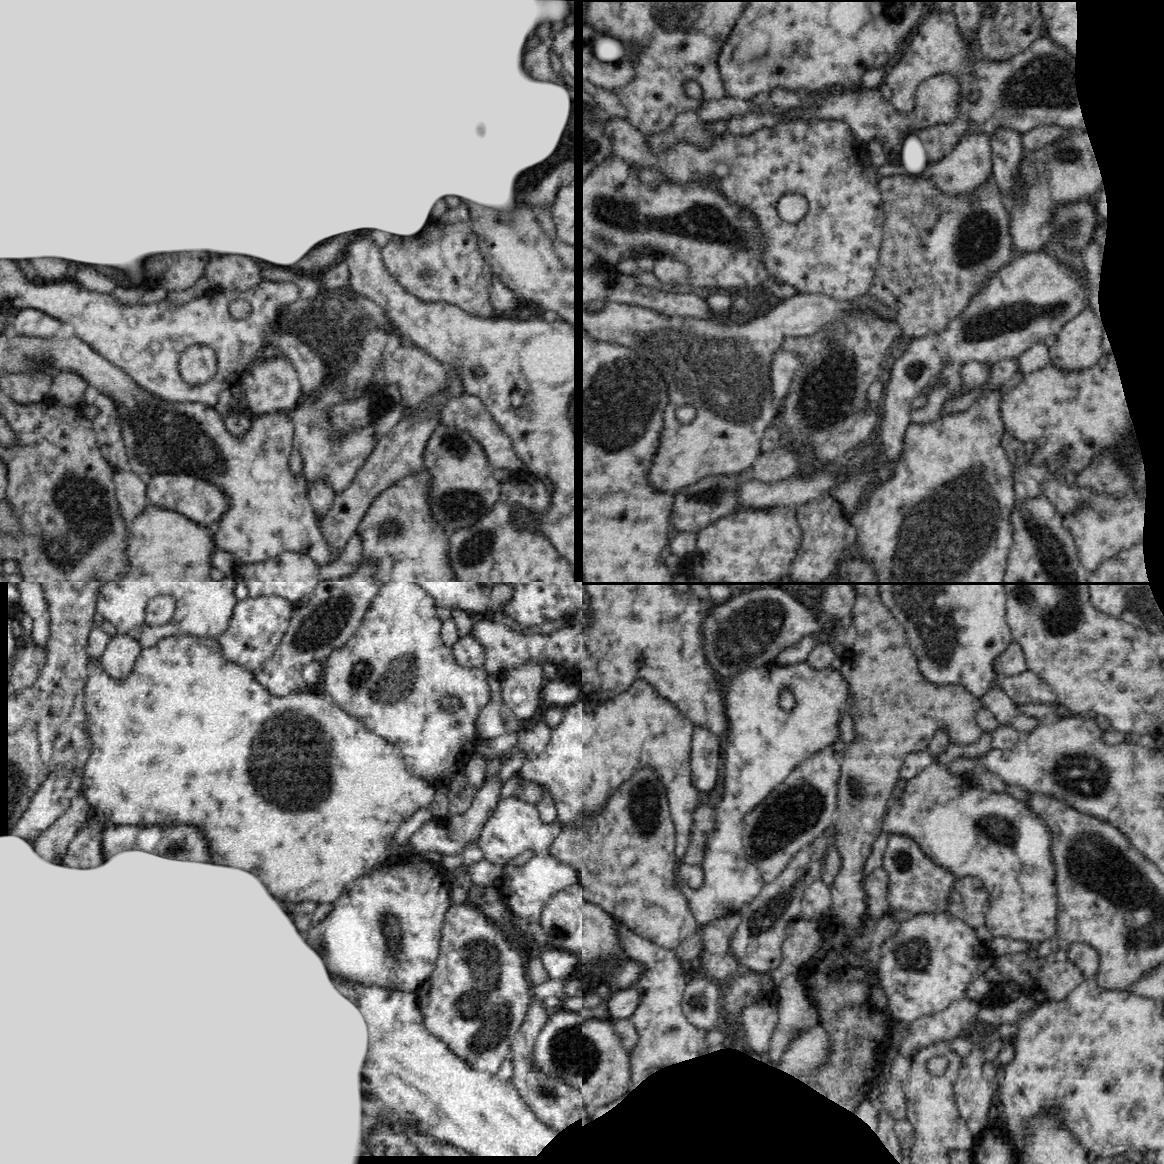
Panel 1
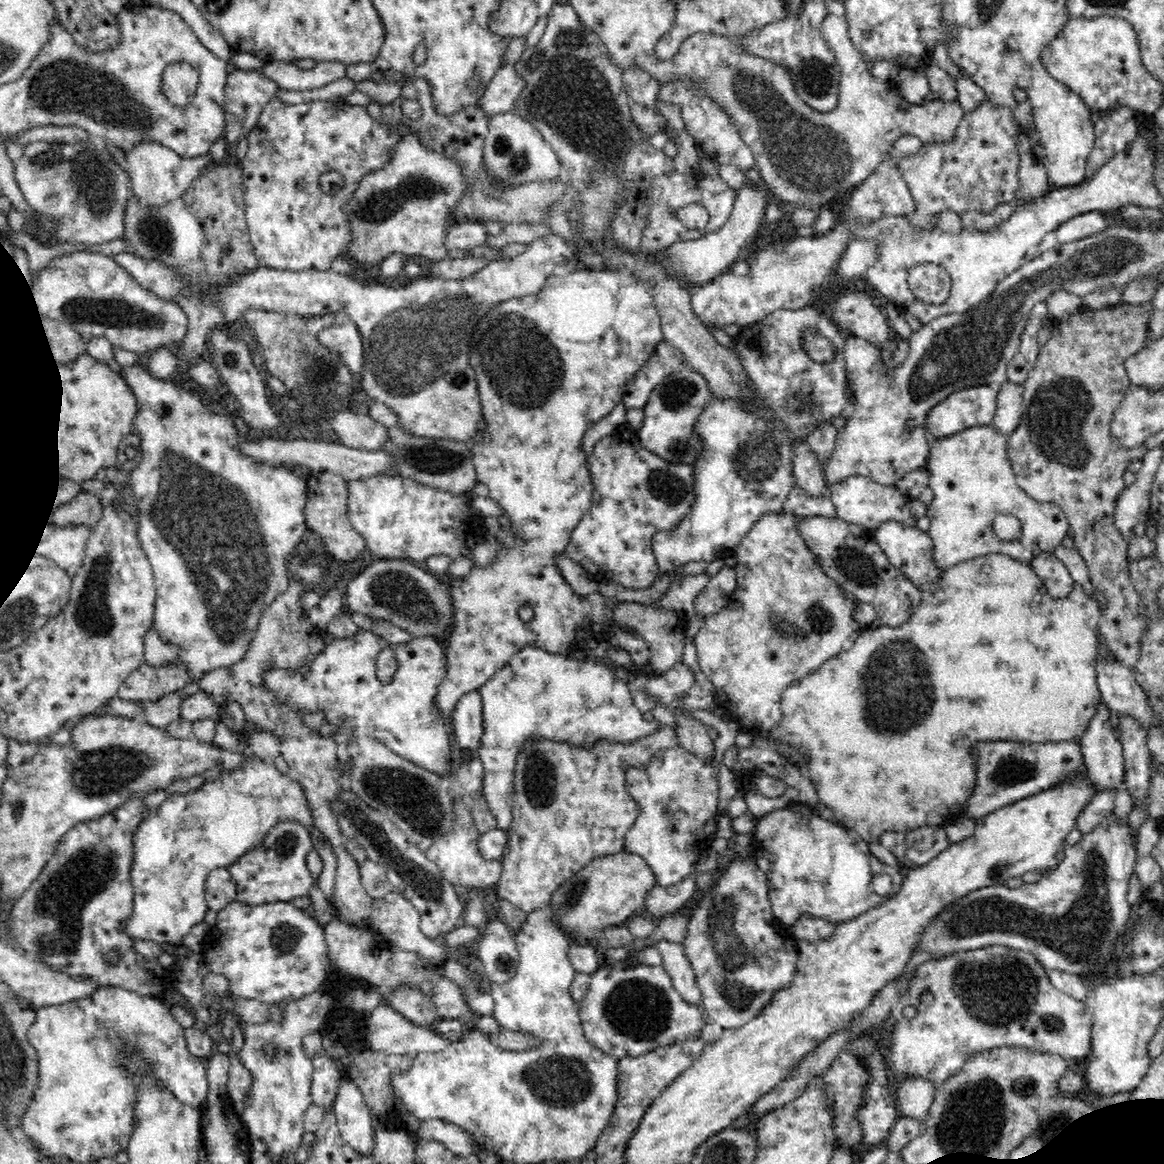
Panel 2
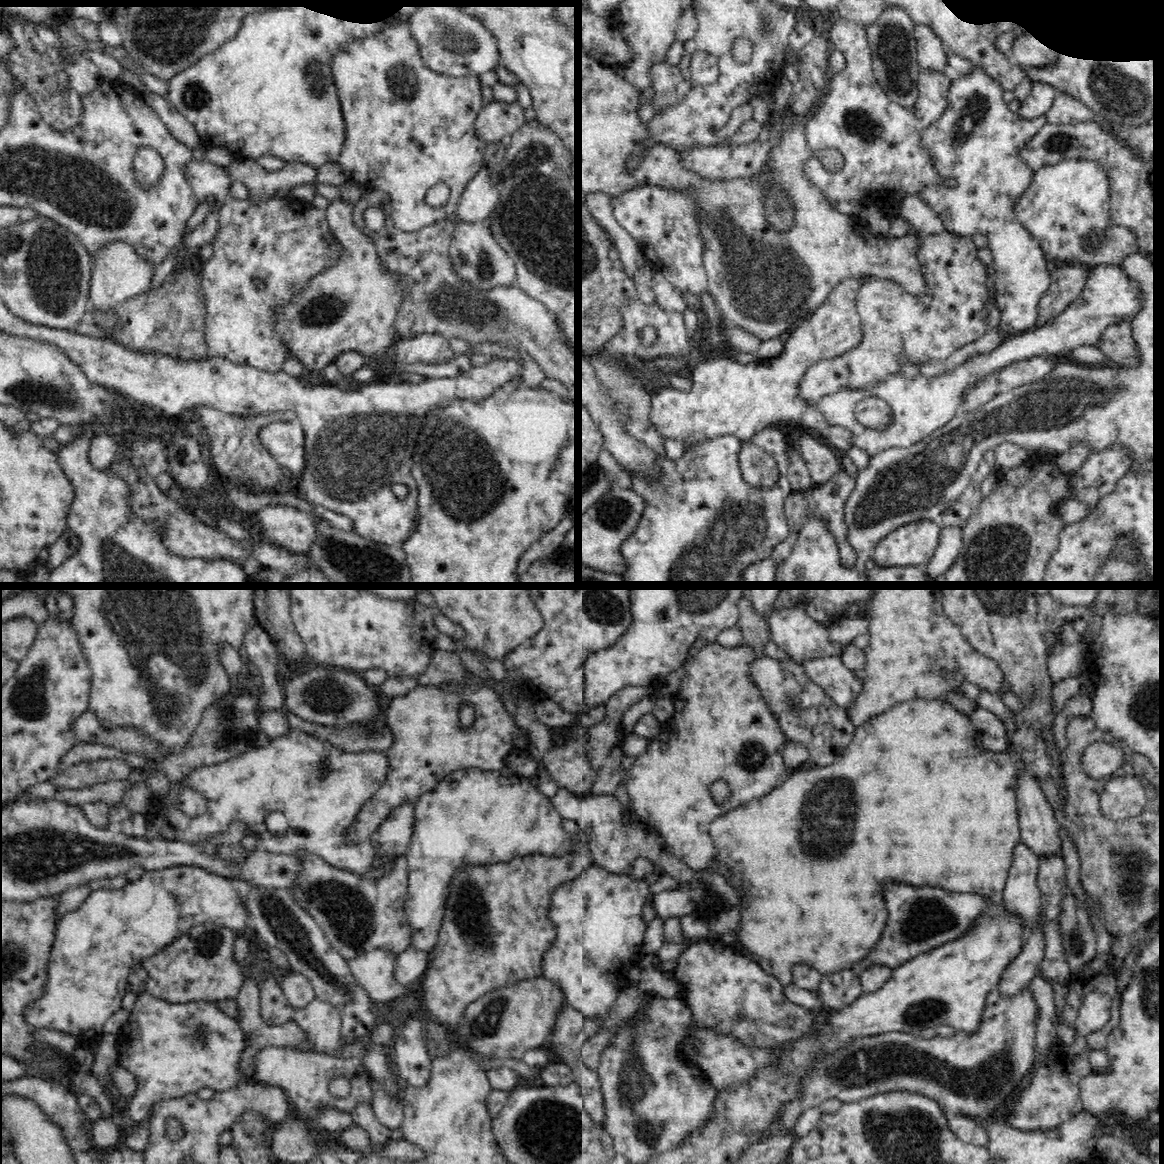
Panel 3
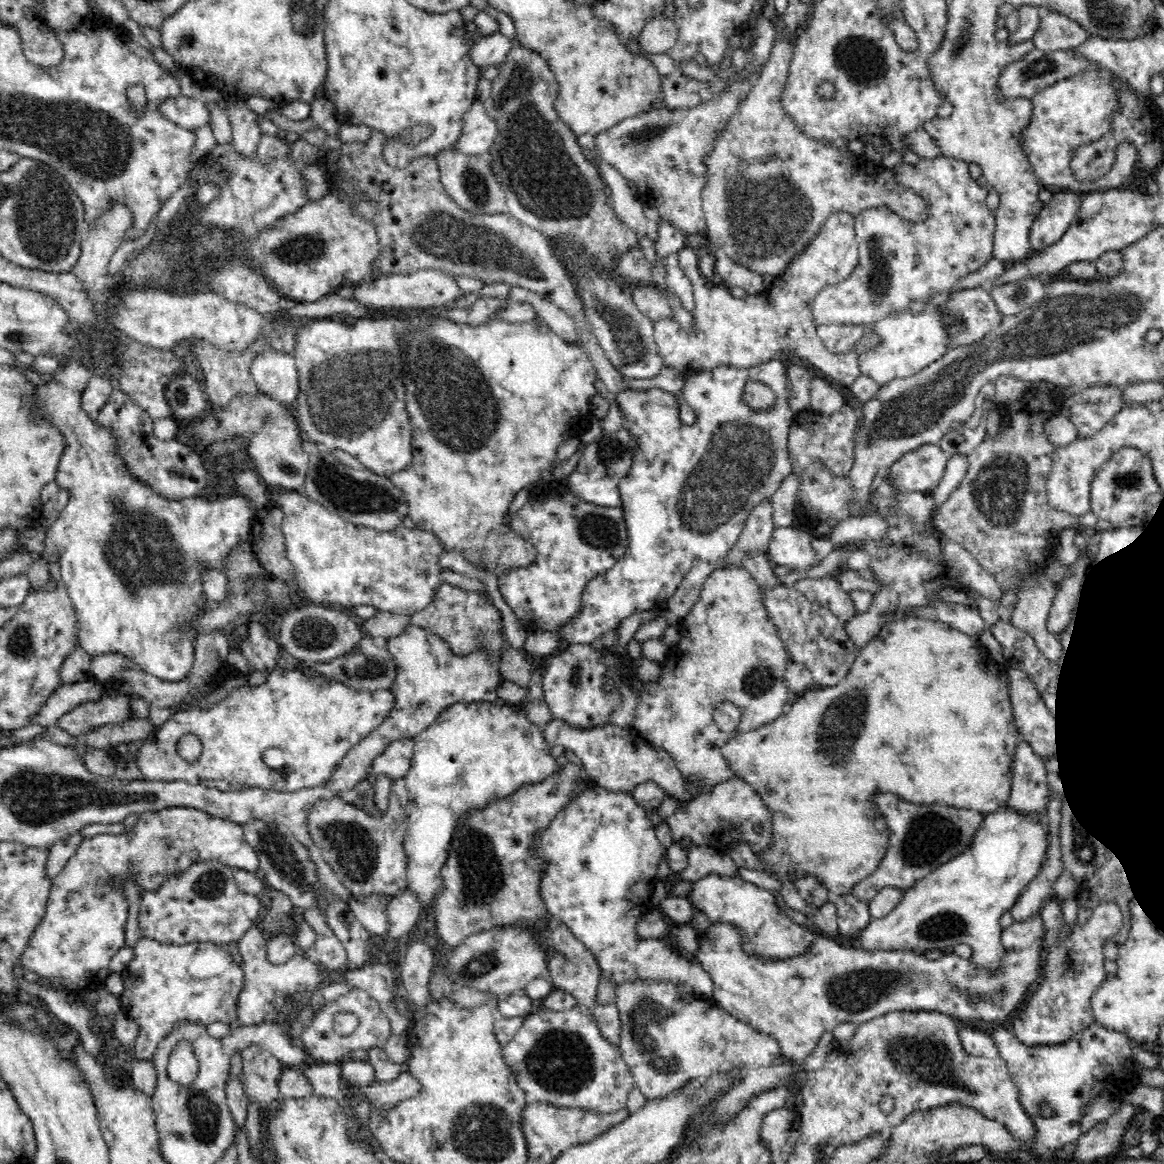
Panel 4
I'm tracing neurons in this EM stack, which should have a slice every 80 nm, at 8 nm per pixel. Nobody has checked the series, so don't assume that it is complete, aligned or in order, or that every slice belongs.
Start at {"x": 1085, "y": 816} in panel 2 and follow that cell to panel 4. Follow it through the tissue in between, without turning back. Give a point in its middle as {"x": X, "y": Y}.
{"x": 1042, "y": 888}

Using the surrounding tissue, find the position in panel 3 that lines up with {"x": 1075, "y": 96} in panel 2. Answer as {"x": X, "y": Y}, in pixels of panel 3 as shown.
{"x": 1037, "y": 241}

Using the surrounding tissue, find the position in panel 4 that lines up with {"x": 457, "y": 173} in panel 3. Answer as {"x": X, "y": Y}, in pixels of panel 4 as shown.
{"x": 448, "y": 106}

